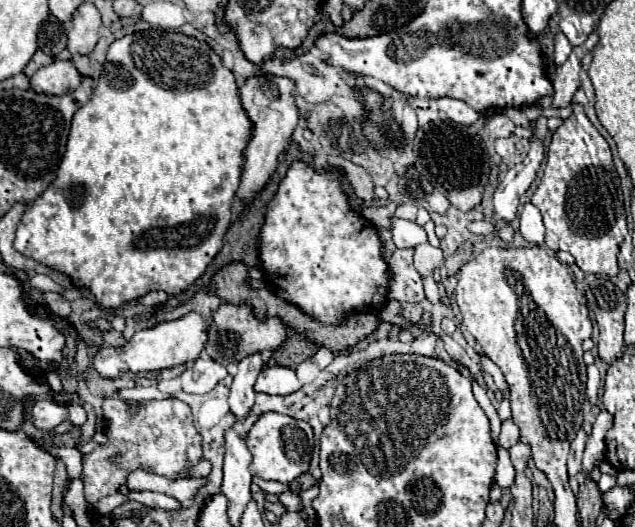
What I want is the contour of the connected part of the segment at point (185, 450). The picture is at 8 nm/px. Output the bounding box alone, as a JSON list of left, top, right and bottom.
[83,394,201,506]

